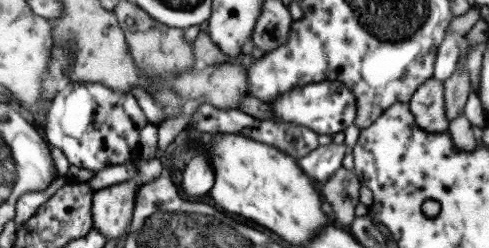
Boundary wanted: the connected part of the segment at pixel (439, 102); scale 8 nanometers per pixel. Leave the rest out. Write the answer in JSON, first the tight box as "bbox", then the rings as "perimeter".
{"bbox":[408,77,449,133],"perimeter":[[[431,77],[421,85],[408,102],[416,123],[430,133],[444,133],[449,121],[446,115],[444,86],[441,81]]]}

